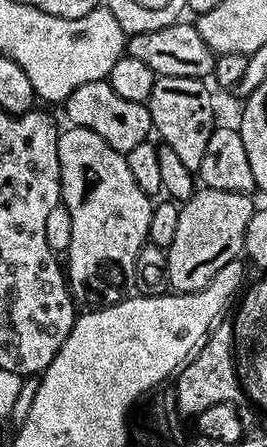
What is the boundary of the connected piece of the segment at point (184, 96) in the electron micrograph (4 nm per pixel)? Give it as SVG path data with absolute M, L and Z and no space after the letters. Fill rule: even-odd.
M161 75L147 102L155 134L160 134L159 142L174 149L174 154L182 161L182 165L194 173L199 172L202 156L206 153L206 141L210 141L217 122L216 115L212 112L212 95L206 84L204 79Z

